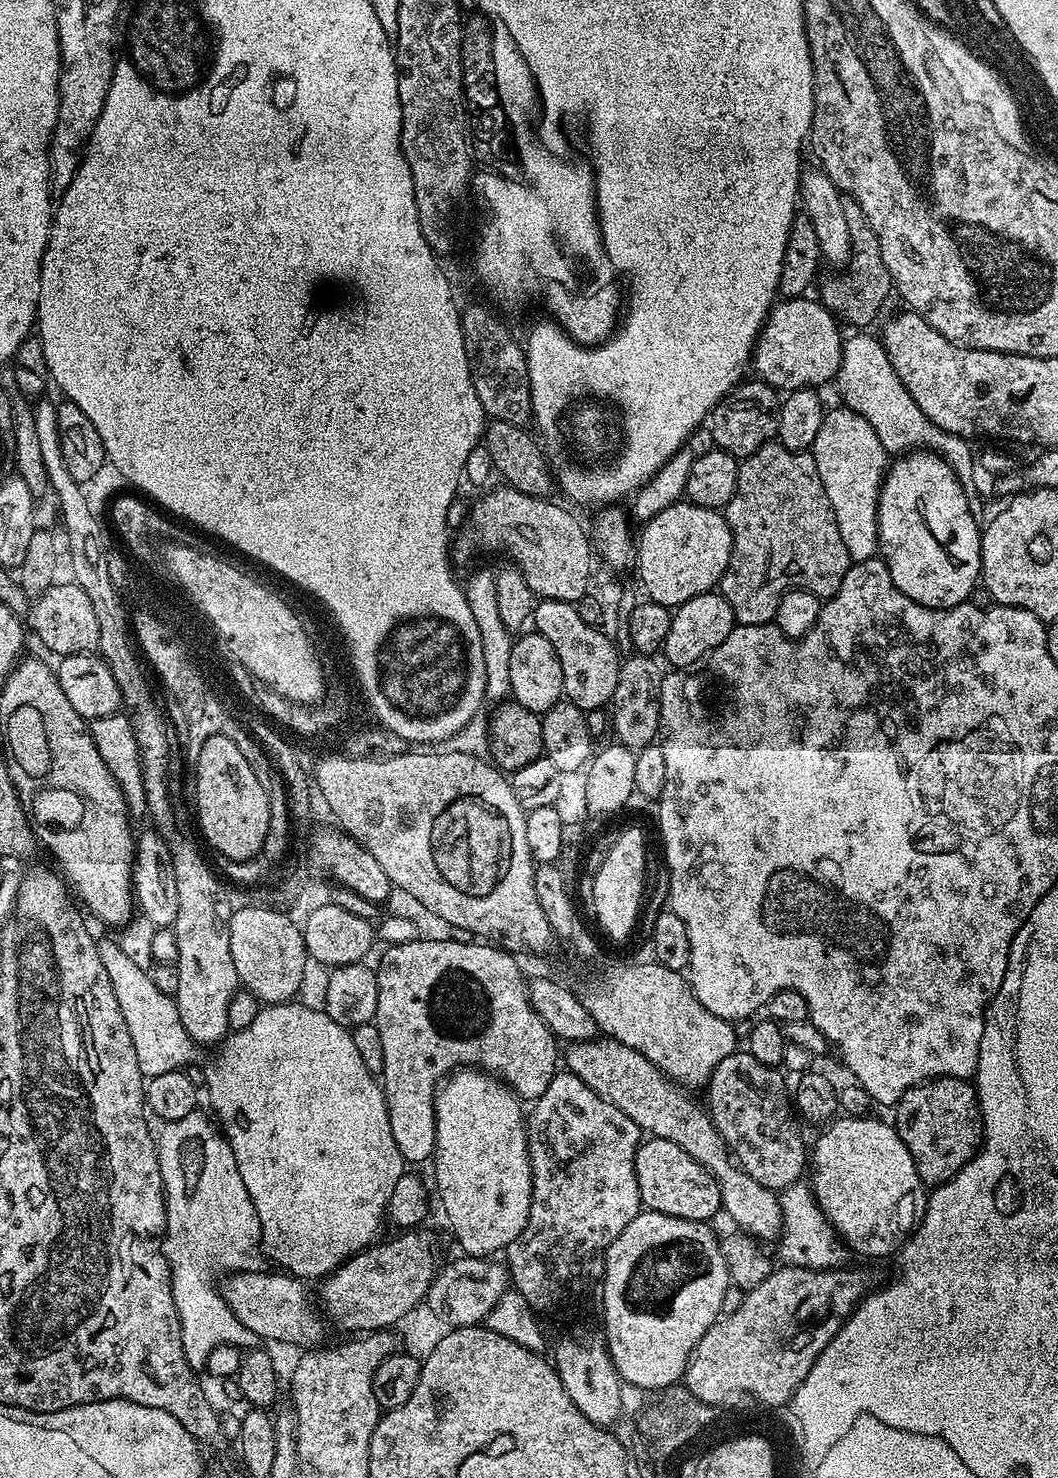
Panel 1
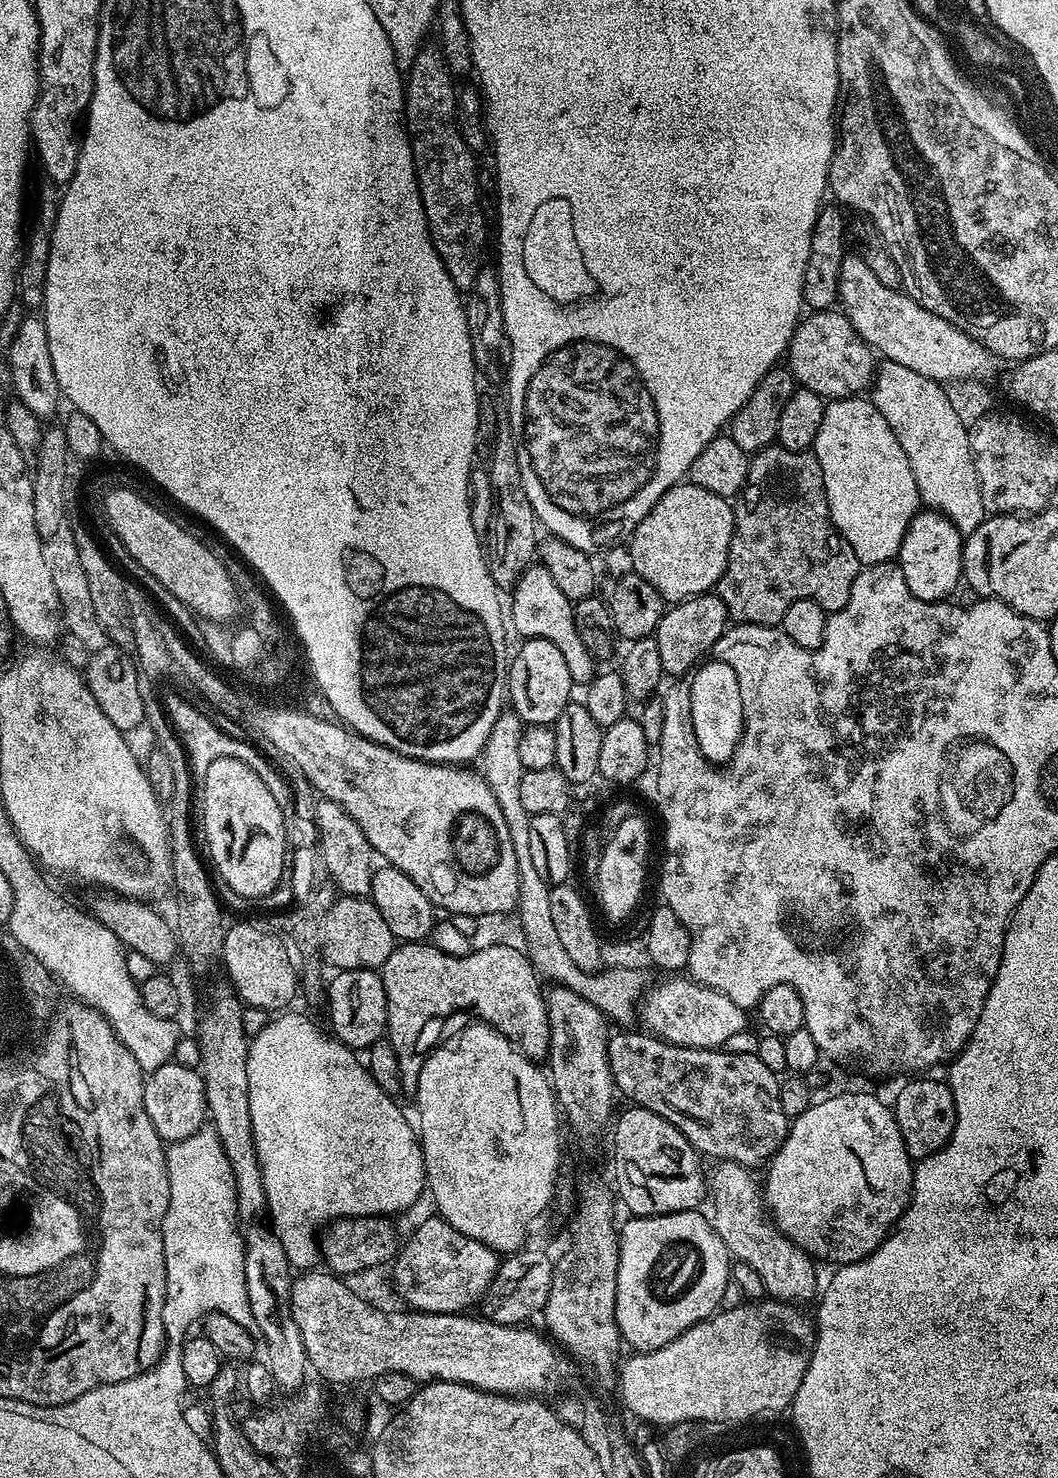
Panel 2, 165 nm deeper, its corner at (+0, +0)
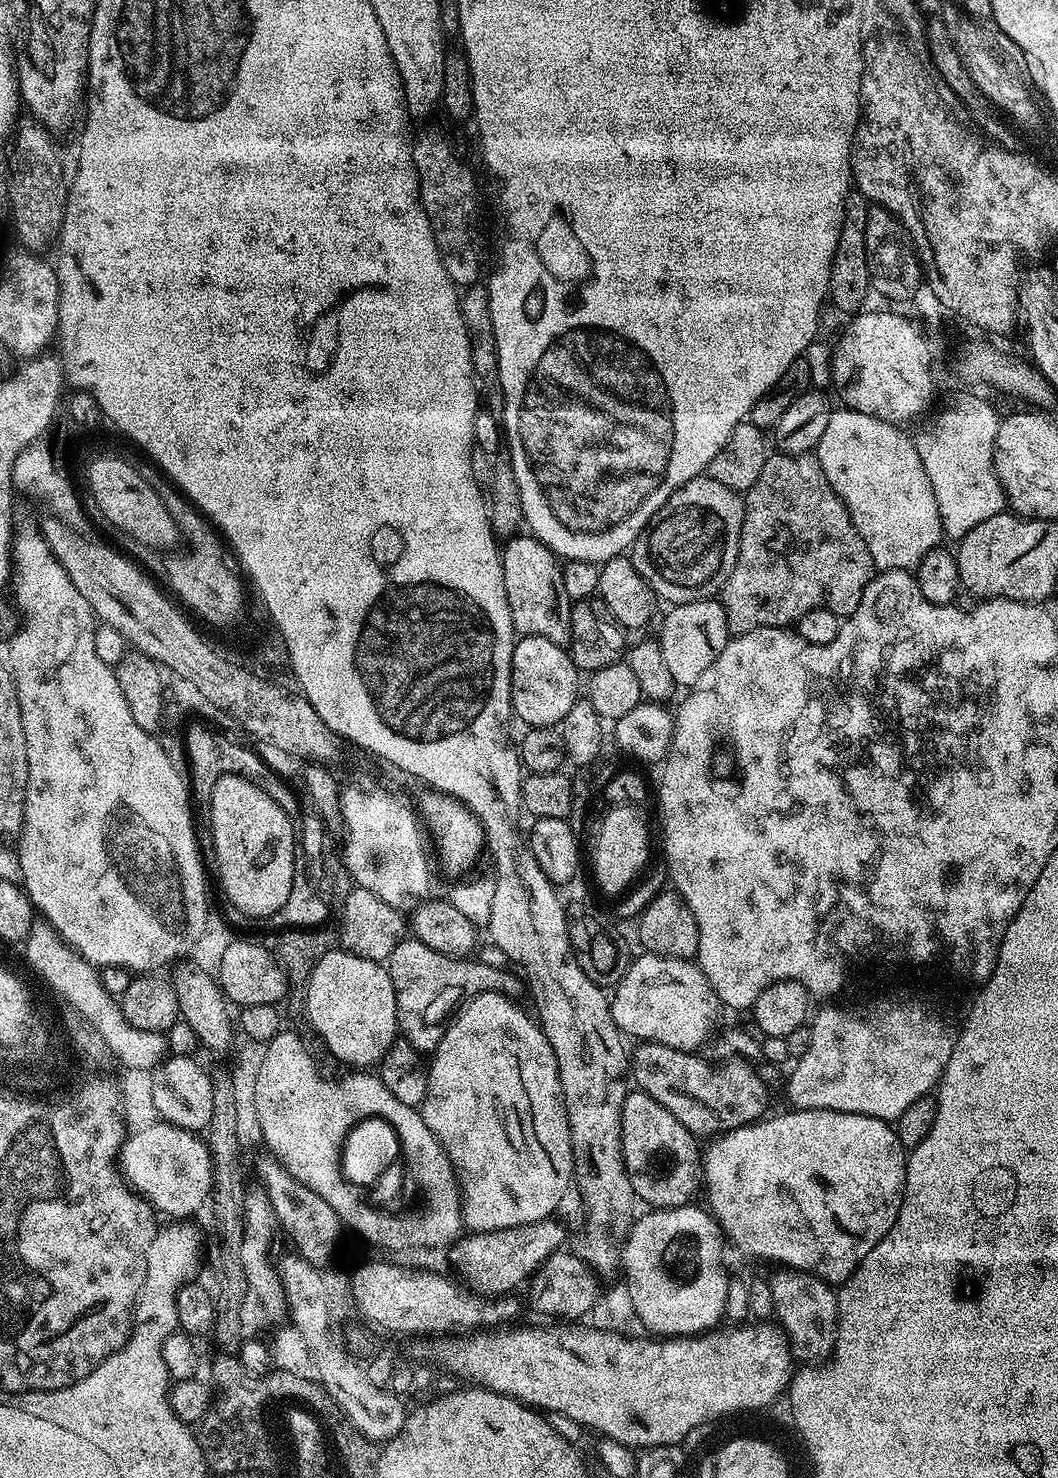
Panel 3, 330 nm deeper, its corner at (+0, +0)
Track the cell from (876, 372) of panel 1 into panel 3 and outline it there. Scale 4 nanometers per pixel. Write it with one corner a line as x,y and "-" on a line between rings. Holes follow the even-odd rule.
956,412
956,415
949,415
943,420
942,430
936,438
928,438
925,434
915,437
922,466
926,466
926,474
938,502
942,530
945,537
953,542
963,540
970,530
974,530
974,526
986,522
986,518
1001,515
1006,508
1004,487
996,477
996,468
989,464
988,456
982,449
981,437
968,436
964,424
966,417

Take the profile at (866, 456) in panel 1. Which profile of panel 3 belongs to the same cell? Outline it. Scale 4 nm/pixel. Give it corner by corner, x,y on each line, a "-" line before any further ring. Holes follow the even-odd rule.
841,407
833,411
830,423
815,446
814,455
822,466
822,474
826,474
826,482
830,482
842,498
858,534
862,534
866,542
866,550
870,550
874,566
880,572
895,568
915,569
928,554
941,547
945,534
942,518
938,518
938,502
911,435
908,437
904,430
886,420

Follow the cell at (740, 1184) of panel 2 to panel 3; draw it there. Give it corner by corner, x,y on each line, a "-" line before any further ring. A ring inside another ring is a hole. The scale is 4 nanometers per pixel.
777,1272
780,1273
770,1280
774,1290
775,1319
788,1336
793,1357
827,1361
836,1351
836,1333
840,1329
840,1301
833,1285
810,1272

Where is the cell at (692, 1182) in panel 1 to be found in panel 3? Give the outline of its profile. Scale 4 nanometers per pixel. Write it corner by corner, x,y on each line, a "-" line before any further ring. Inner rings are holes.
629,1091
622,1106
622,1134
624,1165
632,1183
632,1190
641,1201
653,1209
682,1208
702,1184
702,1148
692,1131
666,1106
662,1106
648,1092

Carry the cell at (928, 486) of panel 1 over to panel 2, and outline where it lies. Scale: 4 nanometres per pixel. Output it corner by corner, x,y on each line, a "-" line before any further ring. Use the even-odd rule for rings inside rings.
921,510
910,522
902,538
898,563
914,598
933,602
947,601
954,586
962,580
964,540
962,534
940,512

